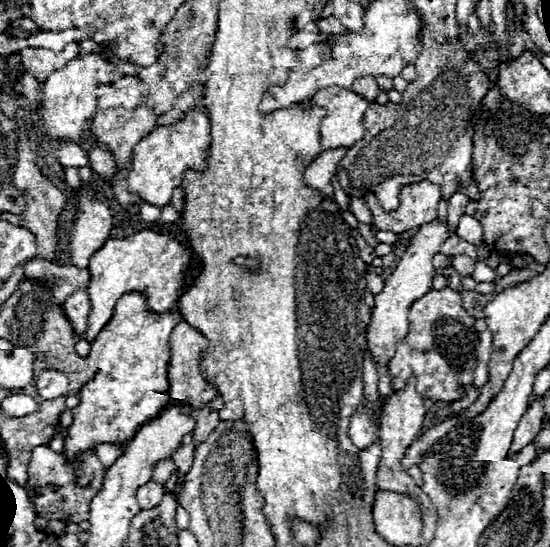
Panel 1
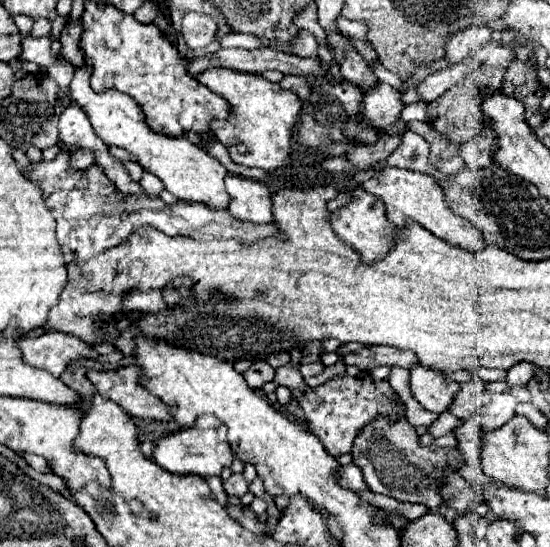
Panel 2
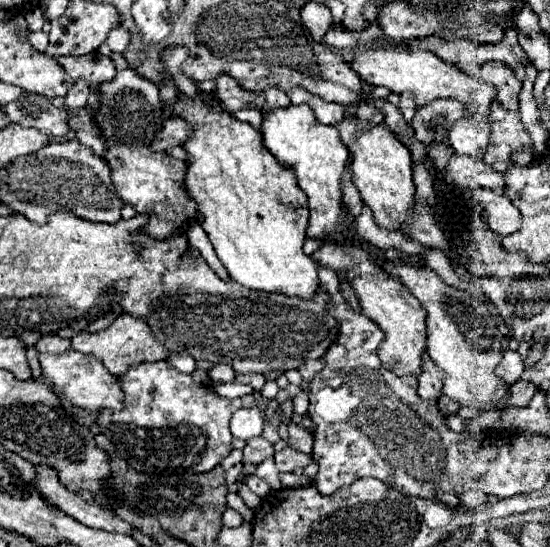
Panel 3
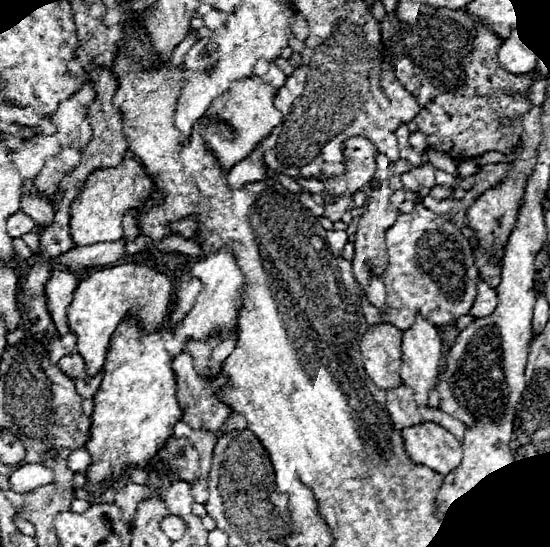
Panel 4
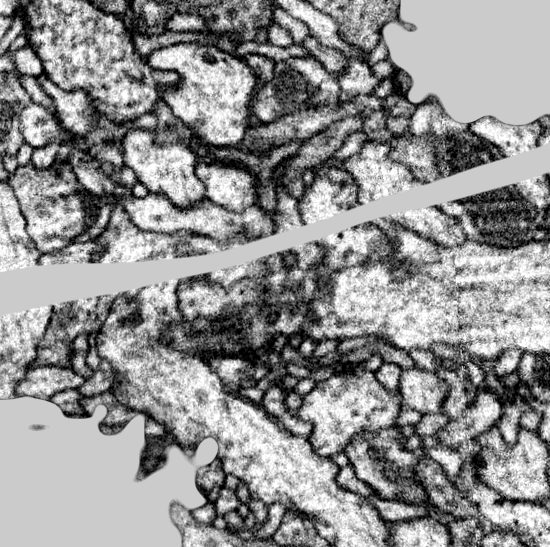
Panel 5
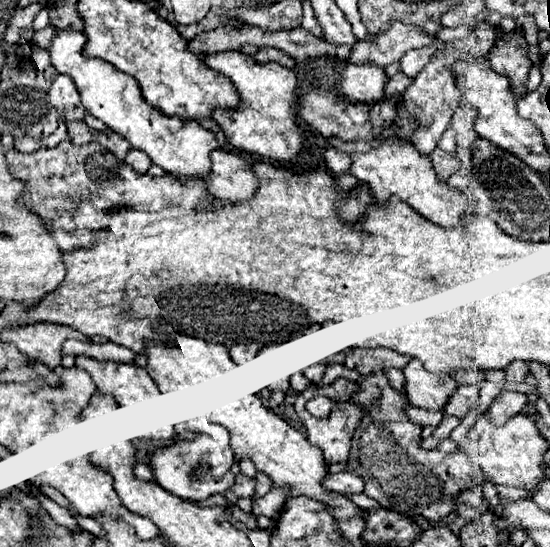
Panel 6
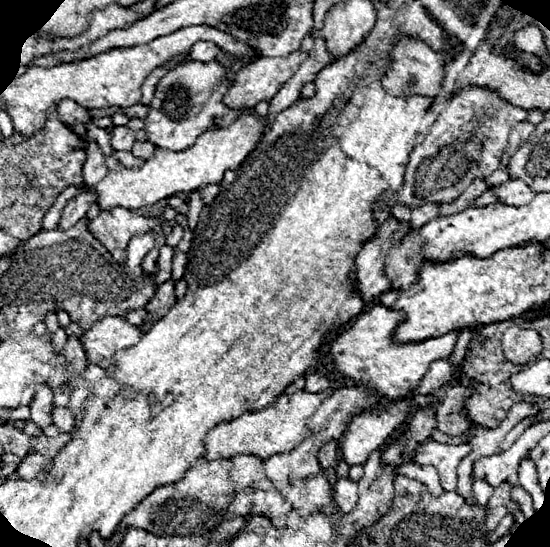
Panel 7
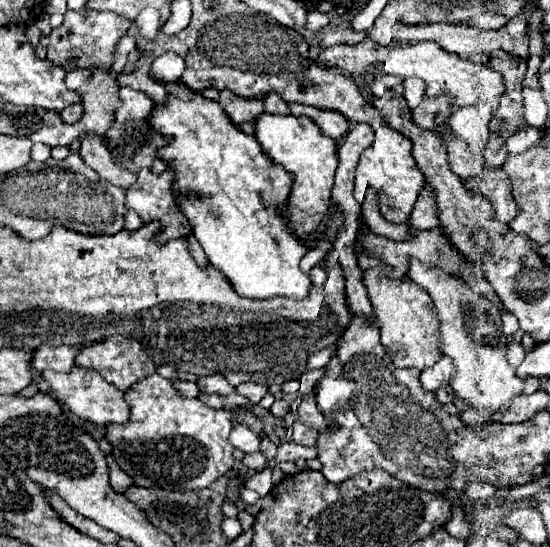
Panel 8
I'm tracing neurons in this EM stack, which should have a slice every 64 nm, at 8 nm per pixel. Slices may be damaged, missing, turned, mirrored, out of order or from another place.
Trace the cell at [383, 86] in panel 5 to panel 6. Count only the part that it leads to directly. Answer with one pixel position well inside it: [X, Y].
[400, 82]

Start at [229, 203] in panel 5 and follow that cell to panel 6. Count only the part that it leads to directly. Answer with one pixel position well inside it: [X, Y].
[230, 178]

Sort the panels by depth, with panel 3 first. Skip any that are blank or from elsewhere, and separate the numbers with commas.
3, 8, 4, 1, 7, 6, 2, 5

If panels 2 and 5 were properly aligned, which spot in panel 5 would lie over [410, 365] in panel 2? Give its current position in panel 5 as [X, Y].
[394, 360]

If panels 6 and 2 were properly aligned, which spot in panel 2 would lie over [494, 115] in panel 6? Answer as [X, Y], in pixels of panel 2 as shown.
[503, 139]

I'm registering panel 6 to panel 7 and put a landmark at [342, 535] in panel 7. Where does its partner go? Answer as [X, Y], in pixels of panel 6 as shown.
[446, 46]

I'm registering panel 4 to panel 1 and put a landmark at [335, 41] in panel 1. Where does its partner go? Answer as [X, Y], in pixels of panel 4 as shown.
[227, 31]

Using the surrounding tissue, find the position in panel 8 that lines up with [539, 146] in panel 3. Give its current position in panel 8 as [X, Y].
[542, 134]

